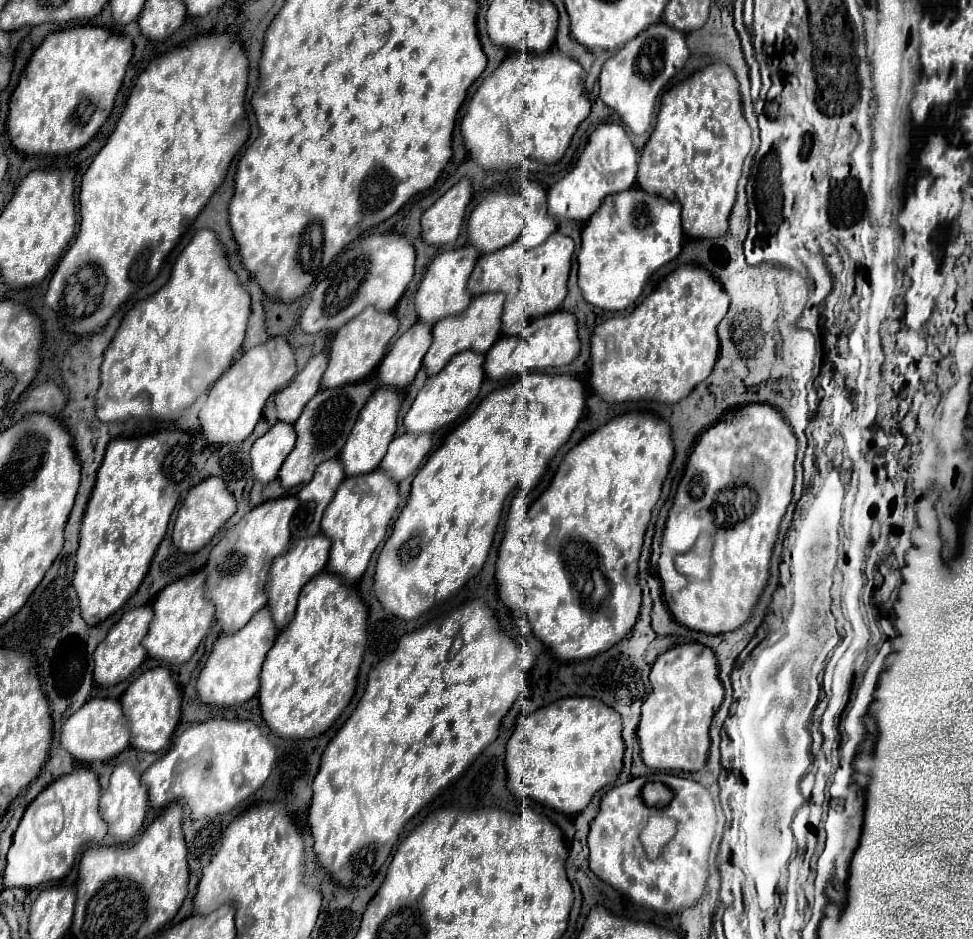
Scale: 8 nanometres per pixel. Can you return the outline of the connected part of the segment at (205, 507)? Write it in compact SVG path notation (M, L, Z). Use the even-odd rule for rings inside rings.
M216 476L206 478L204 482L196 484L188 492L188 496L184 498L184 502L178 510L178 516L174 522L174 532L172 532L174 546L184 554L194 554L194 552L202 550L212 540L212 536L234 516L234 512L236 512L236 500L234 500L232 492L228 492L226 484Z

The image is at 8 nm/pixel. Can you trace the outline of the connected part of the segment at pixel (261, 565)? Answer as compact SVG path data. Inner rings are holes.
M282 496L256 506L228 530L210 552L206 594L216 606L216 620L222 624L224 634L240 630L260 608L266 606L268 572L274 558L286 552L290 546L290 520L296 508L296 496Z

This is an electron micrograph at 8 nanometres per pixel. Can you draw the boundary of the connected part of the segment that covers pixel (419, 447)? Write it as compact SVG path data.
M430 434L396 436L388 446L384 460L380 462L380 468L386 470L396 482L400 482L406 476L414 474L422 466L430 448L432 448Z

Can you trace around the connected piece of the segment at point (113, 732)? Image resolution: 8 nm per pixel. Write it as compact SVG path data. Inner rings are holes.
M94 698L80 708L80 712L74 712L62 726L62 748L68 750L76 760L80 762L102 762L108 758L118 756L122 750L128 748L130 740L130 728L126 722L126 716L122 712L122 706L114 698Z

